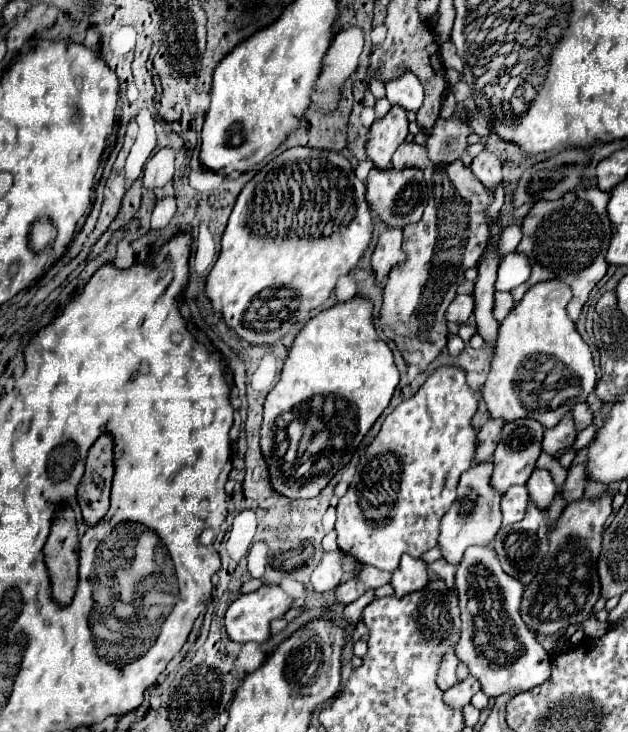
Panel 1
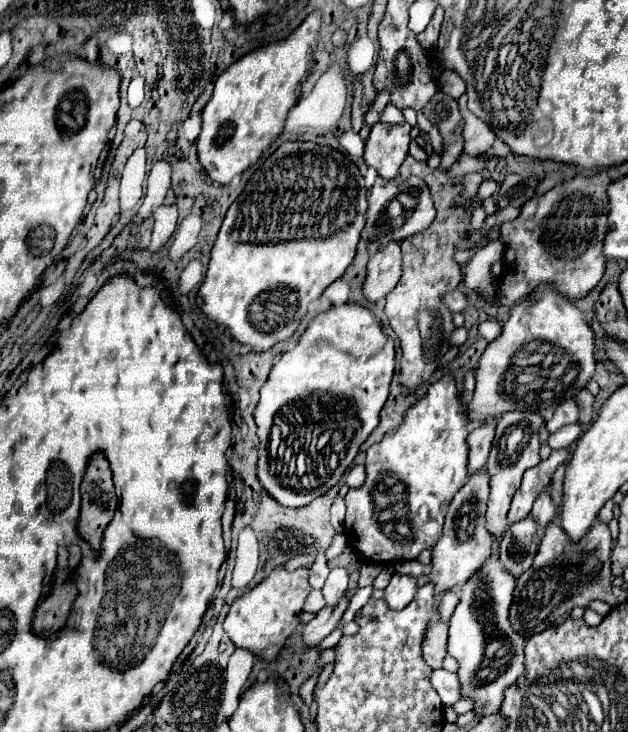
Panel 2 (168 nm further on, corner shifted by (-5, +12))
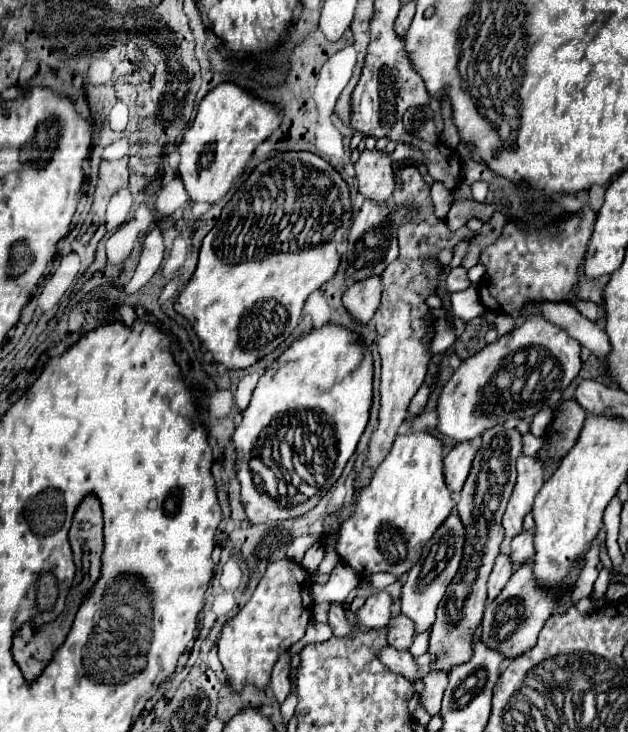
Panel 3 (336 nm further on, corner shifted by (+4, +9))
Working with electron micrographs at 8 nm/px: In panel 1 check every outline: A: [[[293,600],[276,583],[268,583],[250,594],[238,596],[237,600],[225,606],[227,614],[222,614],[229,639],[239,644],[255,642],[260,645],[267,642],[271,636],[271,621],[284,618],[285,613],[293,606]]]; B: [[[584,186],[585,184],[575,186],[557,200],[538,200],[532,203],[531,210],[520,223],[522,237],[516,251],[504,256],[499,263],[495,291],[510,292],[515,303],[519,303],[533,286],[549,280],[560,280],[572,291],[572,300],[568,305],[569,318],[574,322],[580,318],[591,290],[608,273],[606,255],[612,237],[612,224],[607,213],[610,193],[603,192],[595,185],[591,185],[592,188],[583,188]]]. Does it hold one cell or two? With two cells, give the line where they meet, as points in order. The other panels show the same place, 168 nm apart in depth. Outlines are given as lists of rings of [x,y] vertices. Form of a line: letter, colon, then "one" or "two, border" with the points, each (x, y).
A: one
B: two, border (516, 251), (527, 260), (530, 266), (530, 273), (522, 283), (513, 287), (510, 291)

